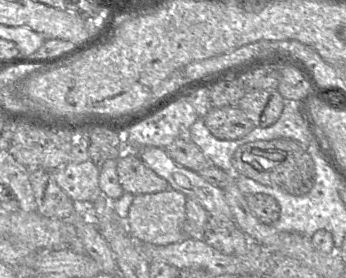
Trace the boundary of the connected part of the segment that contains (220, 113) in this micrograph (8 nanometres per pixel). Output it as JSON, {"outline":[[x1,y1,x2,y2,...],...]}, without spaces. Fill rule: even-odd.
{"outline":[[239,106,212,108,204,122,209,131,222,140,241,139,255,128]]}

